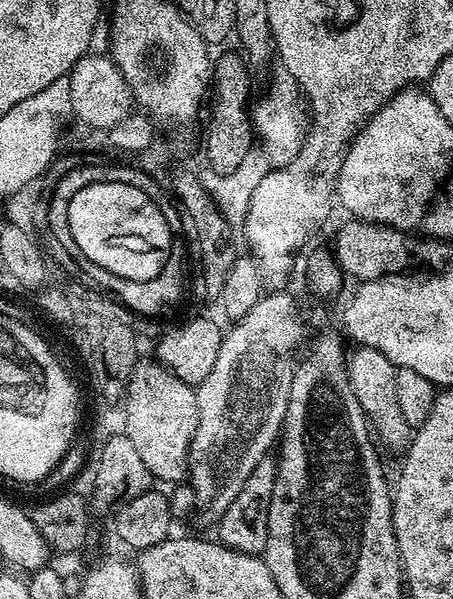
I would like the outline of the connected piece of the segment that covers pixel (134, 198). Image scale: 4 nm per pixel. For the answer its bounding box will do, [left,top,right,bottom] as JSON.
[69,181,174,279]

